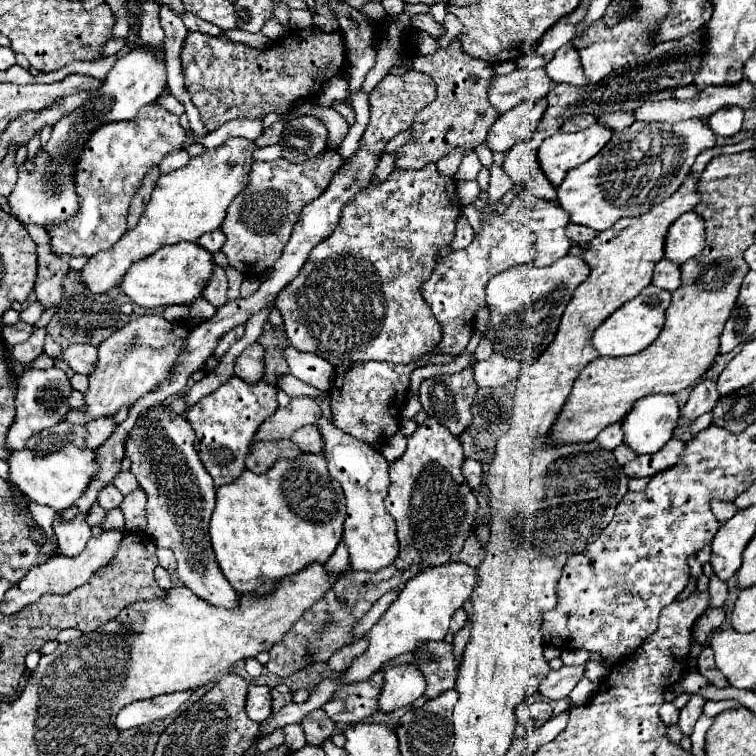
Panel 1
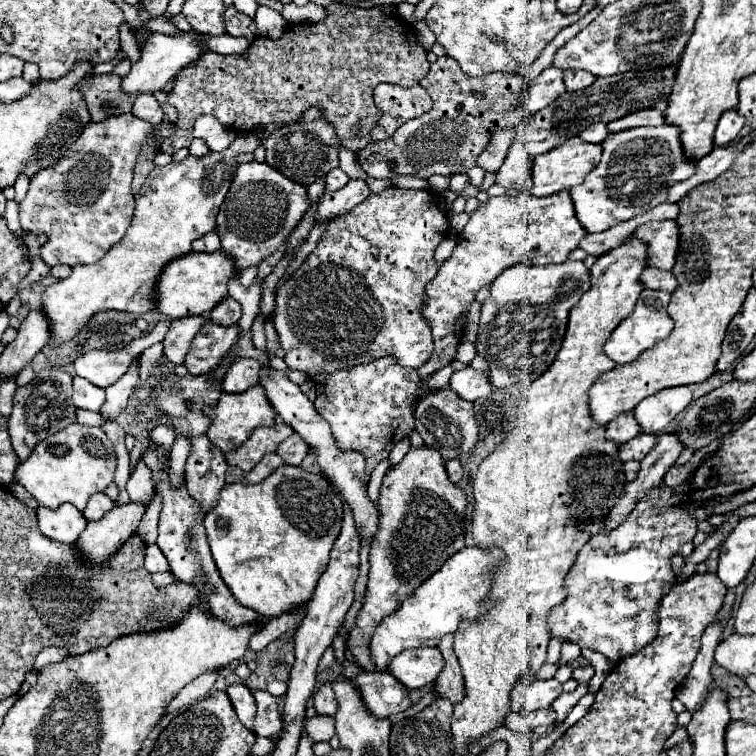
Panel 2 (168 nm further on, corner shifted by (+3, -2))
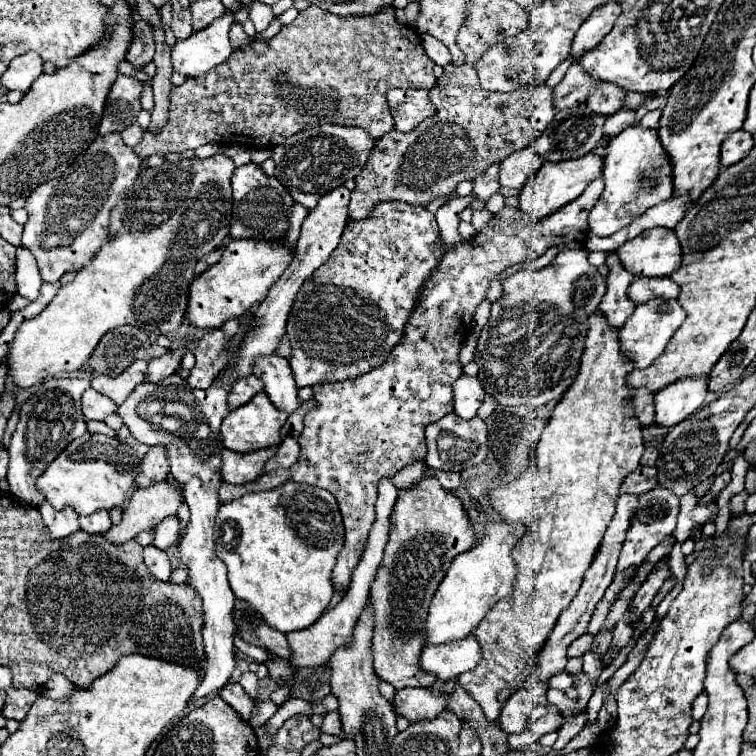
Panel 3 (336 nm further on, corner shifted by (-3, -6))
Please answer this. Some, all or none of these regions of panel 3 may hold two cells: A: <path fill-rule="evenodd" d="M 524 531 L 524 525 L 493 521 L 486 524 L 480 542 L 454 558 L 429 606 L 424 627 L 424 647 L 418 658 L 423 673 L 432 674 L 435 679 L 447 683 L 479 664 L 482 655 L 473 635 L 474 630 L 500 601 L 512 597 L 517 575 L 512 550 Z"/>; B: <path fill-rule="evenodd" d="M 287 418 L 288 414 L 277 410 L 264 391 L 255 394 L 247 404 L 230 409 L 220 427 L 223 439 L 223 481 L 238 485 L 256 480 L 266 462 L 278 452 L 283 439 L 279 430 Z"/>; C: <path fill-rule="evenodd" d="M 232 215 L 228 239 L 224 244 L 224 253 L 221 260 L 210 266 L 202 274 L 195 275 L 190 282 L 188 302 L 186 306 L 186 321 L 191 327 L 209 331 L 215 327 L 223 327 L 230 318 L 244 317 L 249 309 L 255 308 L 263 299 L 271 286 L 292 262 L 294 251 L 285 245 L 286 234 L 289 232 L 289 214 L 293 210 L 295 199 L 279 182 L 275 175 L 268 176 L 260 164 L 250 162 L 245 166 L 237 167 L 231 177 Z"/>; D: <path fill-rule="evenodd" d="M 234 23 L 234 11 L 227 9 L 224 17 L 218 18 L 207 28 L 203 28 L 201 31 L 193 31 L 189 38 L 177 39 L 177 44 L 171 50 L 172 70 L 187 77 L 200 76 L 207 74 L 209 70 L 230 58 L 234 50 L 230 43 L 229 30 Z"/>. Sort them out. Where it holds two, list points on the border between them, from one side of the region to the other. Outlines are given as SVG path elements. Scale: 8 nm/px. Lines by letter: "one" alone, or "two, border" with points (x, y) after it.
A: two, border (472, 635), (442, 644), (424, 646)
B: two, border (278, 445), (274, 444), (243, 452), (223, 447)
C: two, border (229, 238), (267, 240), (269, 242), (283, 241)
D: one

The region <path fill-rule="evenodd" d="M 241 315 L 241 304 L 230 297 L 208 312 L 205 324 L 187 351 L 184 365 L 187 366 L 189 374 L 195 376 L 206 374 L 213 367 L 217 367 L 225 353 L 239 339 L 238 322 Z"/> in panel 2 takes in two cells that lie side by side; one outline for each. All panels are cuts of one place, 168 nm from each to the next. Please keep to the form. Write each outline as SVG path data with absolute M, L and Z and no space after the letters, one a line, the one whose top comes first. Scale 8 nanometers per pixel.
M227 297L218 306L215 306L211 312L208 312L207 318L217 324L230 326L238 324L241 315L241 304L237 300L234 300L234 298Z
M207 318L191 343L190 350L187 351L184 365L187 366L189 374L206 374L213 367L217 367L239 336L238 324L223 326Z

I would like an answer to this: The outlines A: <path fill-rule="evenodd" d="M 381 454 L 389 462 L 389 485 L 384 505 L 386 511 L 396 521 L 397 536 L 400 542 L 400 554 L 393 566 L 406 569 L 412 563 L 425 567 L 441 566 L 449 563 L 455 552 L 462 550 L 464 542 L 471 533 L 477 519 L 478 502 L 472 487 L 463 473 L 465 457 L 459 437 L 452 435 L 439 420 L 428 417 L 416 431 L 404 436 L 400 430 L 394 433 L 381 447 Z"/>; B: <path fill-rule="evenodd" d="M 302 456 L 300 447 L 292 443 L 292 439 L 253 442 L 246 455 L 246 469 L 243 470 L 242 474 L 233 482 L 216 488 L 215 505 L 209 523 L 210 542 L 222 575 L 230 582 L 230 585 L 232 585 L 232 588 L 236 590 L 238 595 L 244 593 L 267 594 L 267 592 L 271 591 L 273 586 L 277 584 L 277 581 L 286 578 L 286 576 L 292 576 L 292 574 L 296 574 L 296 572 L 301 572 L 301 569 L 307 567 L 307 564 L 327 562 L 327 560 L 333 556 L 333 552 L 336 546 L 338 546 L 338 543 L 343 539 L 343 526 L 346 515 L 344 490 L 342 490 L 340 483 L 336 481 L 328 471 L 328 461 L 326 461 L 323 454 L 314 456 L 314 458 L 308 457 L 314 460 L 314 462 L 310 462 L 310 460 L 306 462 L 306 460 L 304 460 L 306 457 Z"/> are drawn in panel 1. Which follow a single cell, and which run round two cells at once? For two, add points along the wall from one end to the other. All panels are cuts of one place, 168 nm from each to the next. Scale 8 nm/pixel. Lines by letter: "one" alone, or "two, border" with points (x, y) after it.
A: two, border (406, 437), (405, 450), (396, 459), (389, 462)
B: two, border (302, 457), (280, 457), (266, 471), (261, 473), (246, 469)

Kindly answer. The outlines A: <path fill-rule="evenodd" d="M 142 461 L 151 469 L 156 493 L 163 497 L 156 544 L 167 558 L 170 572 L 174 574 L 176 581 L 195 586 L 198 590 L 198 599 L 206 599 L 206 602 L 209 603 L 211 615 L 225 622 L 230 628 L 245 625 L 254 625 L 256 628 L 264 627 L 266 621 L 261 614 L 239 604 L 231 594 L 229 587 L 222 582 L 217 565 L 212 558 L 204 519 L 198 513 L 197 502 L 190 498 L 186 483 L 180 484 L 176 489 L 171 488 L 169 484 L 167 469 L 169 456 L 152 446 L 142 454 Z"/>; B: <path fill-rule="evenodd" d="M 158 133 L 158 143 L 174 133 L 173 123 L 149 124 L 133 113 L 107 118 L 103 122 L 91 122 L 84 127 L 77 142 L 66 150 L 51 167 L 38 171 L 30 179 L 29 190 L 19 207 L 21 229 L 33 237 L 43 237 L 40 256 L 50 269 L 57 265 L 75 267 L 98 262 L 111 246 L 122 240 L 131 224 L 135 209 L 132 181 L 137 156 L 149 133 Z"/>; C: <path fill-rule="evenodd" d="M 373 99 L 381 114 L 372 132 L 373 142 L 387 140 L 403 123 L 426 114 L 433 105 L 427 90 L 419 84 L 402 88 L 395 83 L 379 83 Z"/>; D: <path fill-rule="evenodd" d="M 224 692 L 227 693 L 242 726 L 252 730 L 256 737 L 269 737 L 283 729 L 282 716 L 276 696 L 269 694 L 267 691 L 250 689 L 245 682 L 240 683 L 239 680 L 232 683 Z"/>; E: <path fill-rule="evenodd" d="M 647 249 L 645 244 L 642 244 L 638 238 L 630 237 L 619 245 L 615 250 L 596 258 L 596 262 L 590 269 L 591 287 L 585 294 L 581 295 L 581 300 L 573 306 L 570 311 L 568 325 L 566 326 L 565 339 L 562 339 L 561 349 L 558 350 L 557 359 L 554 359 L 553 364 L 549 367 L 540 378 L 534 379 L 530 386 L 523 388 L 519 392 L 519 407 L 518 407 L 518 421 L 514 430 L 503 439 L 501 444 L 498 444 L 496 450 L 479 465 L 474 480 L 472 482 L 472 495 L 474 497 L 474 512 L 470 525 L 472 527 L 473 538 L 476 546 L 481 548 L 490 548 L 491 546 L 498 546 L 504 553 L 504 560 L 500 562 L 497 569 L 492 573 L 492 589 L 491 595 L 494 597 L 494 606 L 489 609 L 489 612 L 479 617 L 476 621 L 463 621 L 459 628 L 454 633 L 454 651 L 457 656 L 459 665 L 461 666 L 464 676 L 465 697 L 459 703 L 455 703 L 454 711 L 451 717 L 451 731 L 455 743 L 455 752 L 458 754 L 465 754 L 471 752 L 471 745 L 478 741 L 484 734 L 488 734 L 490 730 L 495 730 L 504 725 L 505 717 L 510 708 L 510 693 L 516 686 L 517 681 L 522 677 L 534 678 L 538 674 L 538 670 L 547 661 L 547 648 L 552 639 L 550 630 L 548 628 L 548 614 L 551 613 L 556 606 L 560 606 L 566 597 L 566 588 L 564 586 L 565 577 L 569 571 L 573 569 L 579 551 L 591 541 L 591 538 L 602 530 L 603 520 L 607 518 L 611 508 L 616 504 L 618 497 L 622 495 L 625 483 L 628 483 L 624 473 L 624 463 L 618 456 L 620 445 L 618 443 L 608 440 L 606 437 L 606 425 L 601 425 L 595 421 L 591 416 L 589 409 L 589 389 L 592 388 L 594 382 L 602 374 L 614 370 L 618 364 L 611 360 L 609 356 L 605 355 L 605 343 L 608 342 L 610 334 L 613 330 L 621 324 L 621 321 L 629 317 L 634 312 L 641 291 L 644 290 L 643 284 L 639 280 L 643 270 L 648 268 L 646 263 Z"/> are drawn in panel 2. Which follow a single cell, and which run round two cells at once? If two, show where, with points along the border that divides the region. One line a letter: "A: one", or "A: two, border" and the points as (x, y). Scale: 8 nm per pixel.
A: one
B: one
C: one
D: two, border (251, 689), (250, 692), (255, 705), (252, 729)
E: one

